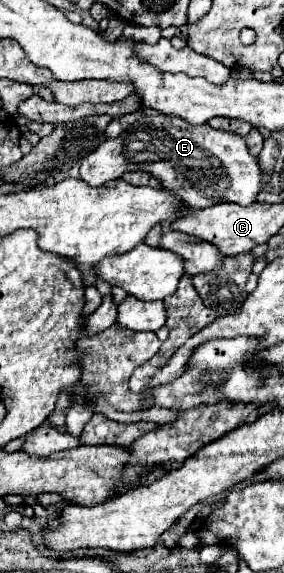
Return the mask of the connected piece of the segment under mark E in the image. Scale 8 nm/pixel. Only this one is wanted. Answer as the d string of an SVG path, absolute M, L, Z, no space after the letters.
M164 113L144 115L120 137L106 139L80 163L80 177L92 187L120 179L126 171L150 173L166 189L178 191L180 199L192 209L204 209L224 201L250 205L256 201L264 177L258 159L248 153L248 145L242 137L216 131L208 123L190 125L180 117L168 117Z

